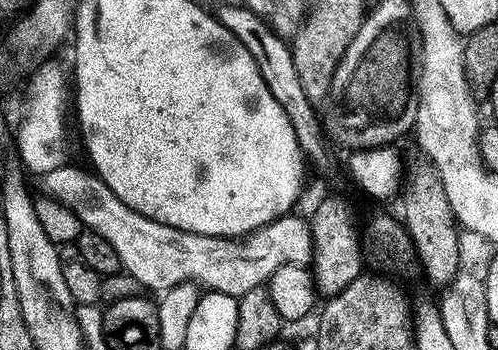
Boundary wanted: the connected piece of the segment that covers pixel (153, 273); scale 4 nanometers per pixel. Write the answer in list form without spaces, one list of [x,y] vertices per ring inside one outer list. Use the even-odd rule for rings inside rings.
[[[72,165],[51,169],[51,173],[40,175],[39,183],[42,196],[67,205],[67,209],[79,217],[86,232],[94,231],[99,238],[109,242],[110,249],[121,262],[120,270],[135,277],[142,287],[154,293],[169,291],[175,285],[192,281],[210,291],[240,297],[256,287],[264,288],[283,265],[305,265],[313,258],[308,222],[294,213],[282,214],[244,237],[196,235],[131,209],[102,181],[100,175],[89,169],[83,171]]]

